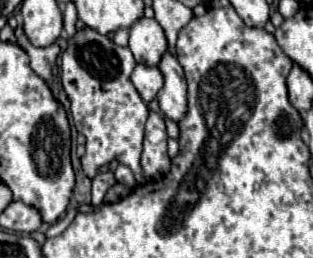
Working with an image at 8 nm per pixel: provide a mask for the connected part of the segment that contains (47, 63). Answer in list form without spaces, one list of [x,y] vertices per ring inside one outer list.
[[[20,27],[16,29],[16,37],[18,37],[18,43],[24,47],[24,51],[28,53],[30,65],[32,65],[34,73],[36,73],[38,77],[42,77],[42,79],[48,83],[50,89],[54,89],[52,67],[56,65],[56,59],[58,59],[58,55],[60,55],[60,45],[54,43],[54,45],[44,47],[44,49],[34,47],[30,41],[26,41],[26,35],[24,35],[24,31],[22,31]]]

